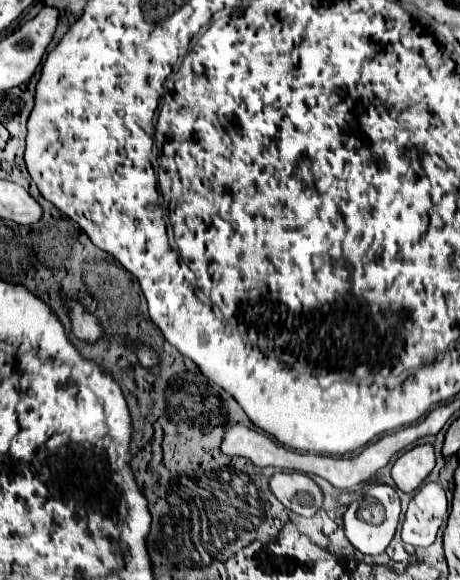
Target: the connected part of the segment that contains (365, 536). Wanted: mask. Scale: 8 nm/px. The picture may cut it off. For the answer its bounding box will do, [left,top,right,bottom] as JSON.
[343,485,401,555]

